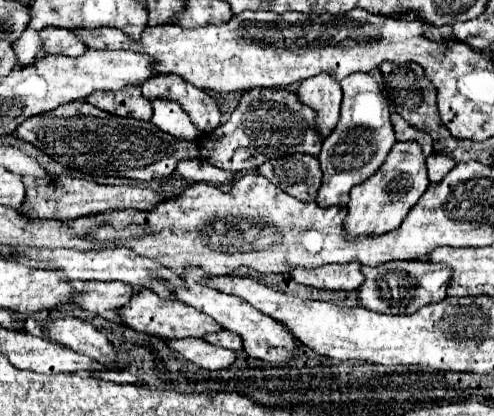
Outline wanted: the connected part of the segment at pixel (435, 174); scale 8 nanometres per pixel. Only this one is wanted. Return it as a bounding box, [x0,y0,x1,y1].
[426,155,456,183]

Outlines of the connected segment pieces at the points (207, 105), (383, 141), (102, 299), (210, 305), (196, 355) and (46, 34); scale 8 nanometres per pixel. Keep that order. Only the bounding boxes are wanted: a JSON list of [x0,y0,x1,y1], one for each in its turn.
[[142,75,222,133],[316,73,396,207],[70,281,138,315],[162,265,294,365],[164,339,236,371],[40,27,88,57]]

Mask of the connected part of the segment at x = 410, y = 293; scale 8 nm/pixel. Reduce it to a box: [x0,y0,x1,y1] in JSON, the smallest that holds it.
[358,261,450,315]

